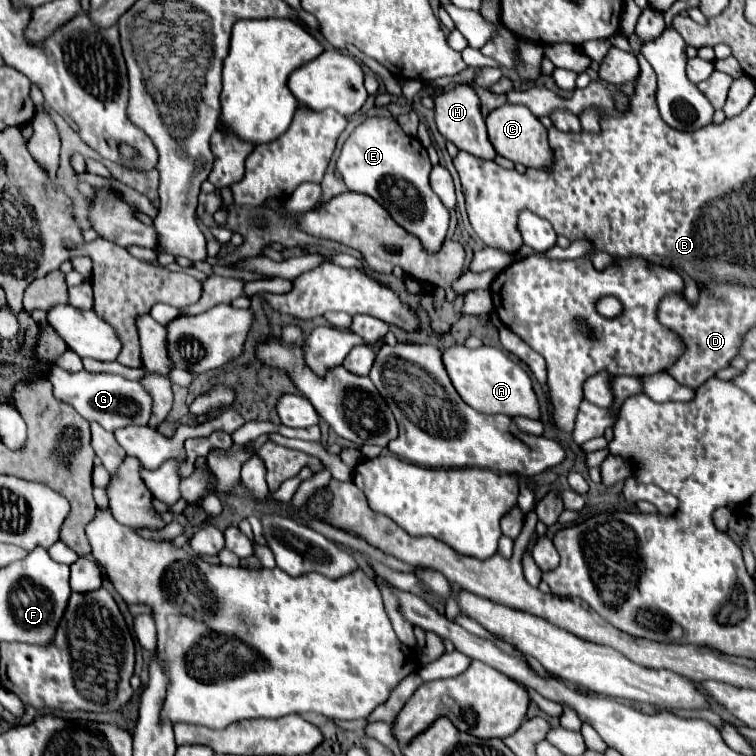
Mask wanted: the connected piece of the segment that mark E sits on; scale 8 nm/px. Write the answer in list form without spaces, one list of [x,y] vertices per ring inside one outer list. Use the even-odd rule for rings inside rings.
[[[368,117],[346,139],[336,163],[346,187],[370,195],[406,231],[418,235],[430,253],[438,251],[448,231],[448,209],[430,187],[432,163],[420,139],[406,135],[394,117]]]

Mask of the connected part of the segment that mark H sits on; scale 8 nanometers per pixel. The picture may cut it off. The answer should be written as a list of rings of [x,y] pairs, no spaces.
[[[456,85],[454,89],[448,89],[434,97],[436,103],[436,125],[438,131],[444,135],[444,139],[456,143],[460,151],[470,151],[472,155],[482,155],[482,159],[494,159],[496,151],[488,139],[486,123],[478,107],[478,95],[472,85]]]

